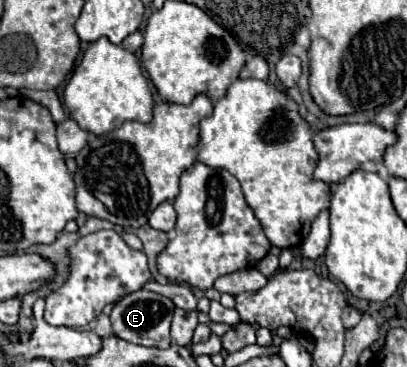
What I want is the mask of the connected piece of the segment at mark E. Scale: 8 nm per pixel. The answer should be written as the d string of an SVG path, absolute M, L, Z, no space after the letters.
M146 289L134 291L128 297L120 299L116 303L116 307L112 309L112 313L110 313L112 333L116 337L126 339L126 341L136 343L136 345L168 349L170 347L170 323L174 317L174 309L176 309L176 305L172 303L172 299L168 299L160 293L152 293Z

